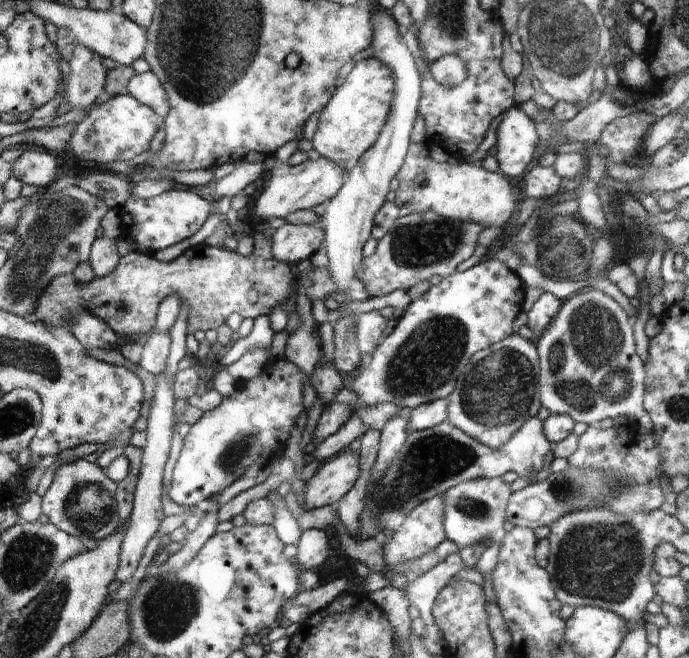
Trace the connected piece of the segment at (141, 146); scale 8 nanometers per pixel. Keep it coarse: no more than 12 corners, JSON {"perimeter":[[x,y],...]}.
{"perimeter":[[130,94],[88,112],[69,144],[101,166],[149,151],[162,119]]}

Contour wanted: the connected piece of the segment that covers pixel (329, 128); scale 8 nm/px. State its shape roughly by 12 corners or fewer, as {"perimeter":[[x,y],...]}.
{"perimeter":[[358,61],[321,110],[313,148],[356,164],[386,124],[394,82]]}

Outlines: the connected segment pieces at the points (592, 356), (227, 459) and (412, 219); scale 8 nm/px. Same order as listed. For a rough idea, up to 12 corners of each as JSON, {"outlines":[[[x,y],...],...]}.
{"outlines":[[[588,288],[537,338],[541,406],[651,429],[622,306]],[[272,357],[183,439],[169,498],[200,506],[274,455],[309,376]],[[398,217],[357,278],[371,296],[449,277],[483,224]]]}

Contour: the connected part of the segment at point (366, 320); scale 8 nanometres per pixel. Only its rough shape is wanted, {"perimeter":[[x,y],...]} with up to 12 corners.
{"perimeter":[[378,311],[356,316],[356,344],[373,353],[385,339],[386,319]]}

